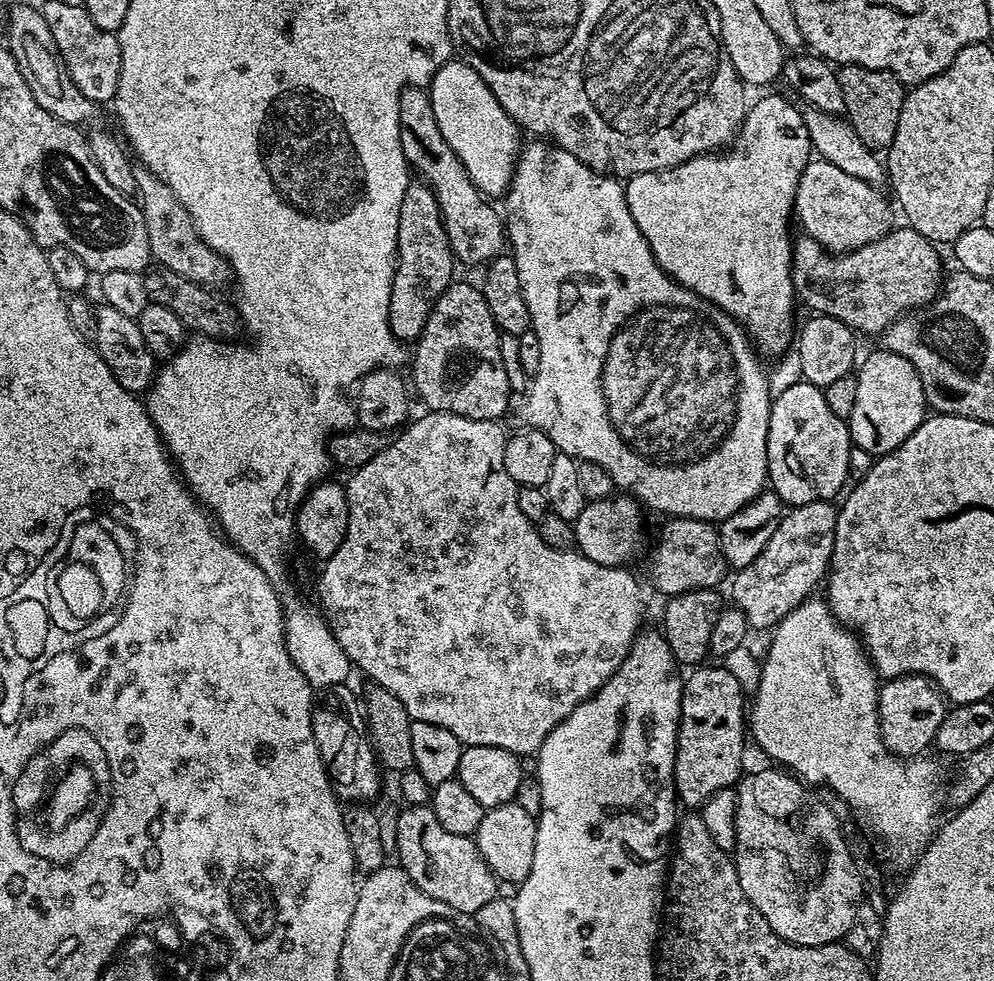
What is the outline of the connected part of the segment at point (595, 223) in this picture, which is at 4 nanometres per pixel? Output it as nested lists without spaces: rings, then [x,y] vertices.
[[[525,147],[516,157],[516,169],[502,200],[506,240],[510,248],[512,244],[510,255],[518,266],[522,298],[526,298],[526,310],[530,310],[530,331],[538,338],[542,353],[538,370],[531,377],[530,395],[526,400],[530,404],[530,414],[536,420],[536,428],[546,433],[550,442],[554,442],[557,453],[570,456],[577,462],[602,466],[617,489],[635,498],[645,509],[665,512],[663,515],[668,518],[685,516],[709,522],[722,521],[752,503],[766,488],[766,440],[774,397],[768,390],[768,372],[760,365],[761,357],[748,339],[748,333],[734,317],[688,288],[683,288],[664,273],[662,266],[658,266],[642,230],[638,230],[638,222],[634,222],[630,214],[624,193],[625,185],[617,177],[594,171],[564,148],[544,147],[548,148]]]

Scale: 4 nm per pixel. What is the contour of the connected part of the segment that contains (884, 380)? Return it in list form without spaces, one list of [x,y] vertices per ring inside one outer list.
[[[887,350],[872,352],[859,361],[854,375],[858,390],[854,394],[854,410],[846,417],[848,432],[855,447],[866,450],[874,458],[892,452],[926,419],[926,401],[922,378],[906,358]]]

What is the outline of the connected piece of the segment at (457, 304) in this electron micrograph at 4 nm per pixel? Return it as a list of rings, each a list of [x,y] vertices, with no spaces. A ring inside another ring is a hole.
[[[451,283],[430,310],[425,328],[414,344],[416,353],[412,356],[411,383],[415,395],[417,392],[425,404],[423,407],[430,412],[462,414],[462,418],[499,421],[508,408],[508,396],[513,395],[508,384],[508,369],[503,365],[506,352],[500,346],[500,336],[500,327],[494,322],[494,314],[490,314],[490,306],[486,306],[483,291],[477,285],[475,288],[472,284]]]

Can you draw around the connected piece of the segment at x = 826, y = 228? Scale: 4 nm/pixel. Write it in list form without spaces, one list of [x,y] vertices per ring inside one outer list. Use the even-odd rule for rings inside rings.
[[[812,158],[802,170],[796,187],[794,216],[810,238],[833,254],[861,248],[882,238],[893,227],[893,205],[880,191],[877,185],[854,178],[854,174],[846,174],[846,170],[838,170],[830,162]]]

